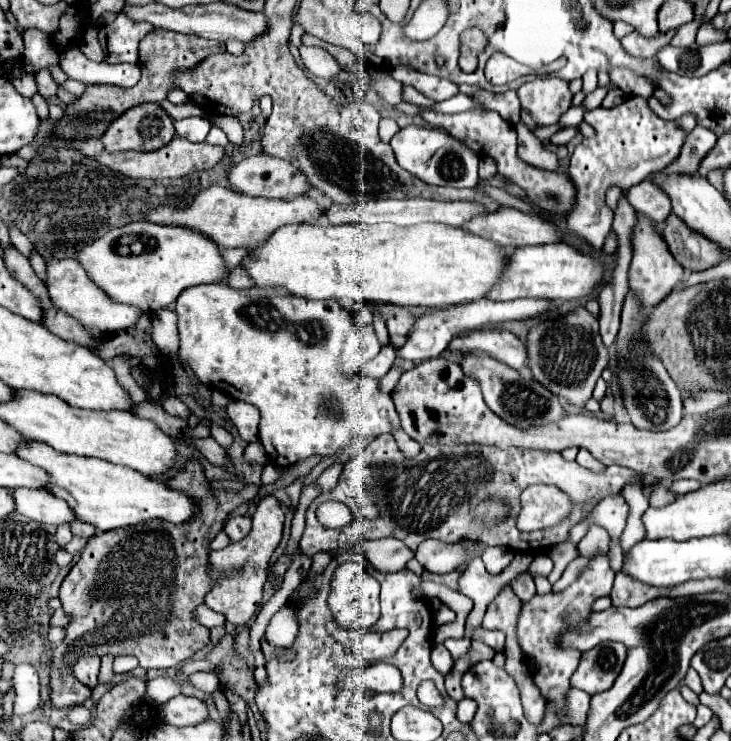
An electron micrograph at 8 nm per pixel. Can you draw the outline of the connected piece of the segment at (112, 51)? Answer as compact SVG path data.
M120 12L112 24L98 29L98 39L105 53L105 61L108 64L138 62L138 44L150 30L154 30L150 28L150 24L134 22Z

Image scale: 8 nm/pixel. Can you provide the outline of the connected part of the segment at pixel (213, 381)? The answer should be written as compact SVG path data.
M200 284L200 286L194 286L194 288L186 288L186 292L182 292L178 296L176 314L178 314L178 332L180 332L178 358L190 366L190 370L194 372L194 376L200 382L204 382L210 388L226 394L232 400L242 400L242 402L254 404L260 410L258 438L260 438L260 442L262 442L262 446L268 454L270 464L274 464L278 468L288 468L288 466L292 466L300 460L306 460L308 456L330 458L336 452L352 446L360 438L392 434L394 430L400 428L400 418L398 418L398 412L394 408L394 402L392 402L390 394L380 390L380 384L378 384L376 378L370 378L364 372L358 372L352 378L344 378L344 374L340 372L340 354L342 354L342 348L344 348L344 340L354 330L354 316L340 302L336 302L336 300L306 300L306 298L288 294L286 290L282 290L282 286L274 286L274 288L252 286L252 288L246 288L246 290L234 290L228 284Z

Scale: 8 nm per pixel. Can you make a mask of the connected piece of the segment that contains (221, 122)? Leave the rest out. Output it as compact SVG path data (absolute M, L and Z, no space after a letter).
M216 116L216 126L226 132L232 146L242 146L244 134L242 134L242 126L240 126L240 122L236 118L232 118L232 116Z

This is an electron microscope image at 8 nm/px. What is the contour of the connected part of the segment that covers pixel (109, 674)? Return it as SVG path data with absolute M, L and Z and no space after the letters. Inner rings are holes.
M104 656L102 658L102 668L100 668L98 676L98 682L100 684L110 684L112 682L112 678L114 678L112 662L114 662L114 656Z

